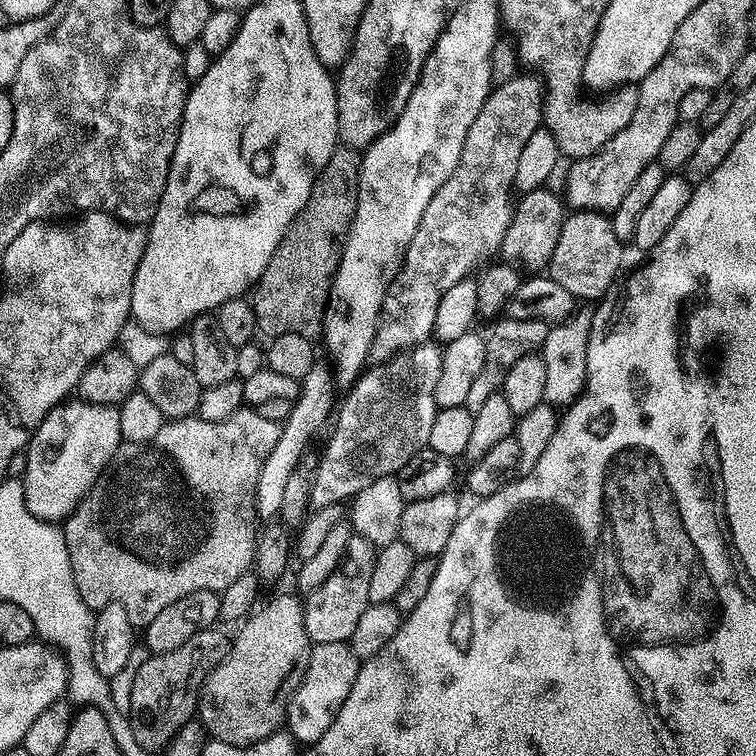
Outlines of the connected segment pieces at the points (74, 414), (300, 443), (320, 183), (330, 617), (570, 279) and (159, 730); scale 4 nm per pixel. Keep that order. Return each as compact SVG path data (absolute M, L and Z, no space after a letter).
M76 398L57 404L46 414L26 449L28 461L24 464L22 483L30 514L49 522L68 519L121 446L119 413L119 407L85 404Z
M319 365L311 367L310 373L301 380L299 394L293 400L291 412L281 424L278 443L273 450L270 450L269 457L262 464L258 484L255 486L254 506L261 521L273 521L279 515L288 480L297 466L303 463L304 454L314 434L325 424L327 418L329 421L331 417L336 400L334 394L336 394L334 374L329 367L323 368Z
M336 147L334 154L330 154L330 162L322 166L310 198L306 198L306 206L290 222L282 242L278 242L278 250L274 250L274 258L262 270L250 296L261 337L302 334L302 338L315 341L323 333L332 276L340 265L340 252L358 206L360 158L357 149Z
M353 535L350 542L346 542L344 557L339 566L318 586L318 590L307 593L304 605L304 621L306 634L312 639L313 645L322 642L348 642L354 634L354 625L358 618L362 618L362 610L368 608L370 598L370 578L374 571L374 558L377 549L366 538Z
M576 210L564 217L562 234L558 234L558 246L554 246L546 272L554 282L558 282L558 286L570 290L577 301L596 300L606 295L608 287L615 282L620 263L624 260L624 248L605 213Z
M215 627L202 630L198 634L190 637L183 646L178 646L178 650L170 650L170 654L149 655L148 660L138 669L138 674L134 677L134 686L131 687L130 710L127 714L128 721L132 723L134 738L142 750L149 754L163 753L169 742L186 726L186 722L193 719L198 712L198 701L200 698L200 687L208 683L208 676L226 658L230 647L229 637L216 632Z

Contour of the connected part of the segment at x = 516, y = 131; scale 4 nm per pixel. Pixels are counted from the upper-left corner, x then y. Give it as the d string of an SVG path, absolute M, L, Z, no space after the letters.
M517 74L508 80L499 81L486 102L482 102L482 110L478 110L478 118L474 118L474 126L470 126L470 134L466 134L466 146L462 146L462 158L454 174L450 174L450 178L442 182L438 194L430 198L430 206L426 206L422 222L418 222L418 230L414 230L414 238L410 238L400 272L386 290L372 343L373 361L389 360L406 348L425 343L434 333L434 318L438 318L438 302L442 302L442 294L446 294L450 286L458 286L458 282L469 279L477 270L483 269L495 257L492 255L500 252L502 238L506 238L506 230L512 221L512 192L518 158L522 155L522 146L530 142L530 134L534 134L544 124L545 101L544 80L542 82L536 76Z

